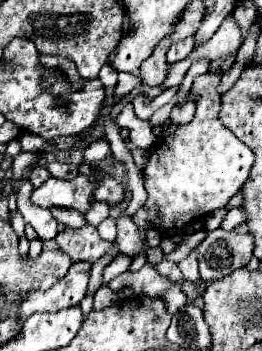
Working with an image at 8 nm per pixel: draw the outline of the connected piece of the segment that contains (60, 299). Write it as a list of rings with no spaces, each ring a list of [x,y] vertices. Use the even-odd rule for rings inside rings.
[[[73,263],[69,273],[45,291],[27,291],[21,295],[17,323],[23,325],[25,319],[37,311],[61,311],[65,307],[79,305],[85,297],[85,283],[89,279],[89,263]]]

